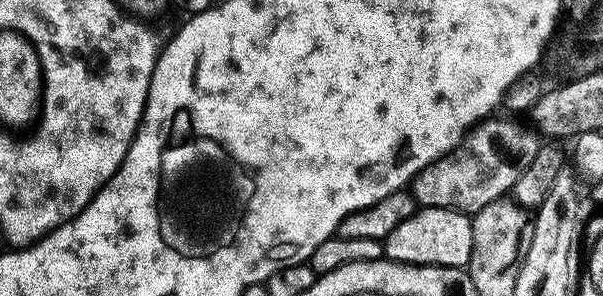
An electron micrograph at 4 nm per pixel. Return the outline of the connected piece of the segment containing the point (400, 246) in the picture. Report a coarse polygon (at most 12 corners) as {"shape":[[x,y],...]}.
{"shape":[[419,207],[384,241],[401,264],[465,269],[472,220]]}

